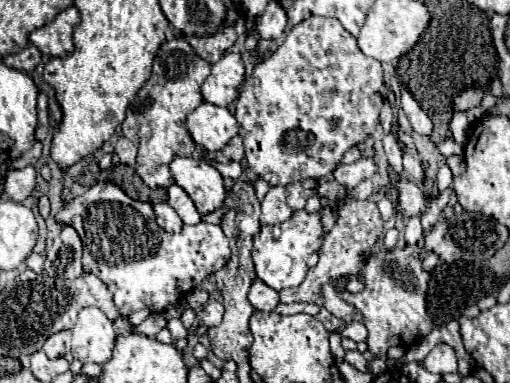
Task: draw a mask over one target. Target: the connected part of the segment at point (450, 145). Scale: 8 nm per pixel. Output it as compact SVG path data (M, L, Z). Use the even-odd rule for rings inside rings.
M446 139L438 149L440 149L440 153L442 153L442 155L450 157L450 155L462 155L464 145L462 145L462 143L456 143L454 139Z

